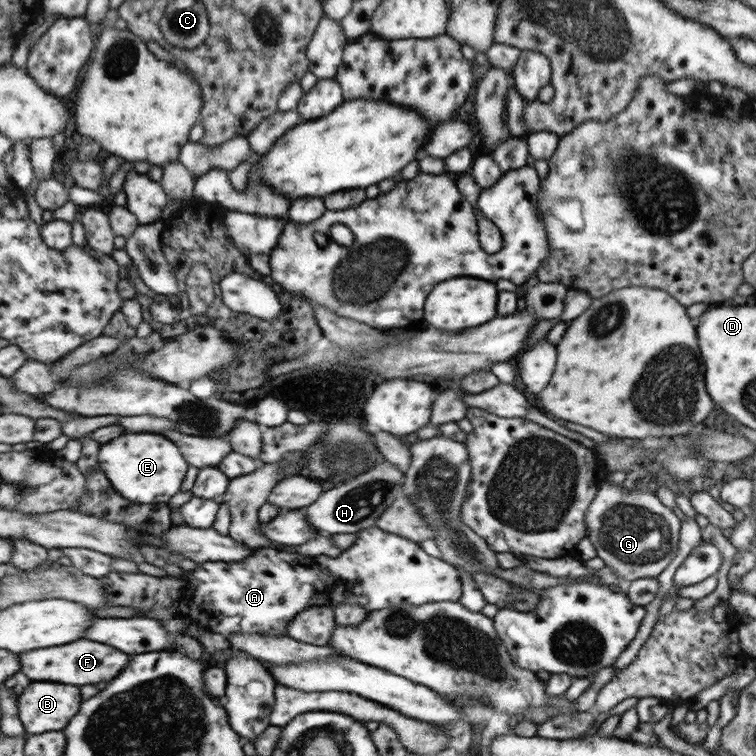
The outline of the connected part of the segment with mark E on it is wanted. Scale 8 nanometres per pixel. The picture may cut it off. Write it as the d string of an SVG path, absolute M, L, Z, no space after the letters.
M128 433L120 436L103 445L100 464L122 496L140 504L148 504L148 507L160 503L169 504L182 490L182 484L188 476L188 460L180 446L162 434Z

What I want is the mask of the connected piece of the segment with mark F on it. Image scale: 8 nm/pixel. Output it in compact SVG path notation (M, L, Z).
M80 640L76 644L66 644L58 648L44 648L40 652L26 652L22 654L23 672L31 681L64 682L64 684L100 684L100 682L112 682L118 678L128 666L130 666L130 654L102 642L94 640Z

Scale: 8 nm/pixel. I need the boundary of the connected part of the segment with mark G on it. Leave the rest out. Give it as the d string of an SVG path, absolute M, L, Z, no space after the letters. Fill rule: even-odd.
M604 475L599 492L587 510L586 524L587 538L594 545L597 557L624 581L658 577L680 550L681 521L672 509L664 506L654 493L612 486Z

